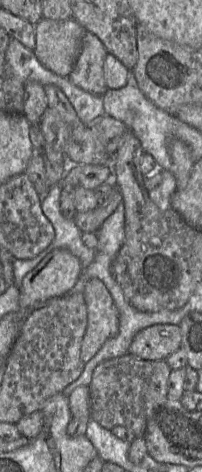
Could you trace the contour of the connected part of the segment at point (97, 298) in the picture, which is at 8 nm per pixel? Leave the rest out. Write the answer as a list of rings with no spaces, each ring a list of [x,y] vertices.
[[[88,280],[84,287],[87,326],[81,343],[80,358],[87,363],[119,329],[118,310],[102,281]]]

